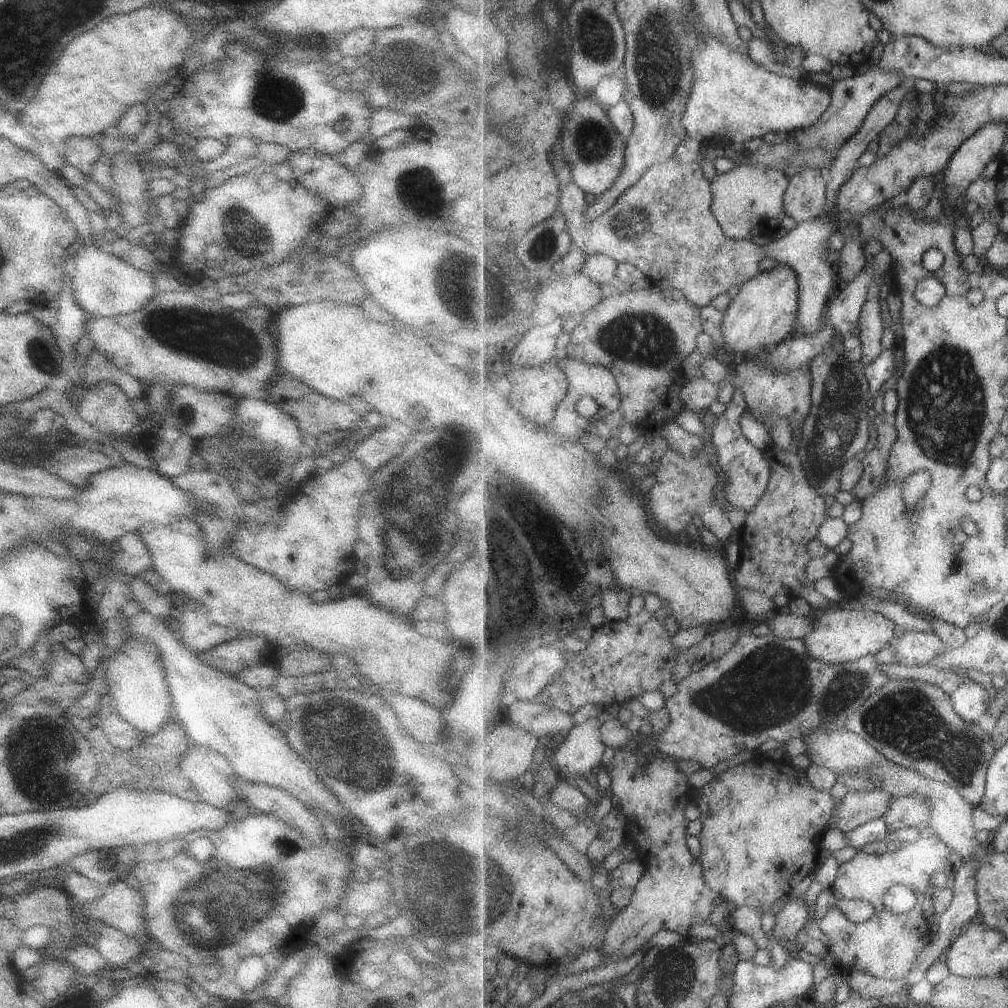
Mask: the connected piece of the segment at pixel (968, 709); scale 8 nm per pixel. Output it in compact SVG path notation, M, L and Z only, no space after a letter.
M967 679L952 692L955 712L967 722L982 722L990 707L988 690L982 684Z

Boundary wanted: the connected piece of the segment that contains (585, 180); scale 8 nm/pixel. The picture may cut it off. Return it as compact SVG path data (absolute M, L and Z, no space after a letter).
M580 95L579 100L564 120L562 154L571 167L574 183L595 197L605 194L618 179L626 165L626 138L615 128L603 104L593 96Z

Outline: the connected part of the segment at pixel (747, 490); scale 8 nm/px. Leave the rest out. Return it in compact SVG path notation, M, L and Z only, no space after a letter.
M741 389L737 390L729 408L725 412L724 410L717 411L711 440L717 450L718 464L728 477L725 487L722 487L722 499L729 508L751 512L759 504L761 497L767 490L772 472L770 462L764 456L765 451L755 448L743 436L739 420L743 418L743 414L747 410L749 410L749 398Z

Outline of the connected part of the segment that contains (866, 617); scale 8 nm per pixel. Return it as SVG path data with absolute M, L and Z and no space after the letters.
M831 605L817 618L815 630L804 638L804 641L813 658L826 663L841 664L857 661L861 657L883 650L897 635L896 630L897 625L878 612L856 610L852 606L838 609Z

